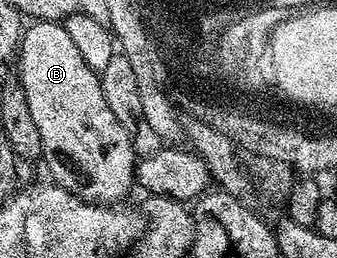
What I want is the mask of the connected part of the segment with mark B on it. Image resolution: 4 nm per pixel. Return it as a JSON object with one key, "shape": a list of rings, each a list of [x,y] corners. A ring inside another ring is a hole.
{"shape":[[[34,20],[30,25],[33,26],[30,29],[28,26],[22,32],[19,42],[19,80],[27,95],[27,107],[31,107],[35,127],[39,127],[42,150],[46,154],[53,153],[57,161],[65,160],[73,168],[74,175],[85,180],[66,180],[64,187],[68,193],[73,193],[83,201],[92,201],[94,205],[106,207],[124,202],[129,188],[135,185],[135,150],[129,132],[121,126],[119,119],[115,119],[111,107],[107,107],[98,70],[87,67],[83,55],[79,55],[79,47],[75,47],[71,35],[67,35],[64,24]]]}

